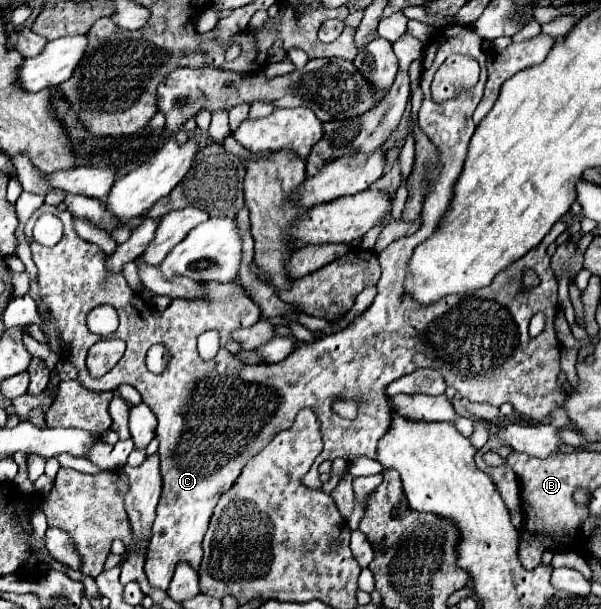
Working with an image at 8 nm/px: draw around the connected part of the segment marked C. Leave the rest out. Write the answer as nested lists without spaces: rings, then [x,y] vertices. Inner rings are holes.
[[[448,25],[440,31],[436,31],[432,35],[432,39],[428,41],[426,49],[424,49],[424,63],[422,63],[422,79],[420,79],[420,89],[424,93],[422,99],[422,107],[418,111],[418,125],[420,129],[428,135],[428,139],[436,145],[438,149],[438,163],[428,171],[428,191],[424,195],[422,201],[422,225],[420,229],[410,235],[410,237],[402,237],[398,241],[394,241],[392,245],[388,245],[388,249],[384,249],[378,259],[380,259],[380,267],[382,267],[382,277],[378,281],[378,295],[372,301],[372,305],[358,315],[346,329],[340,329],[336,333],[330,333],[322,339],[316,339],[314,343],[308,343],[300,349],[296,349],[288,359],[280,361],[280,363],[272,363],[272,365],[244,365],[242,361],[234,359],[234,353],[226,349],[226,343],[232,341],[232,333],[240,327],[250,327],[260,319],[260,311],[258,307],[252,303],[252,299],[246,295],[246,291],[238,285],[238,283],[206,283],[204,285],[204,293],[202,297],[196,299],[172,299],[172,303],[158,313],[156,309],[148,309],[146,303],[142,303],[140,297],[132,297],[132,289],[126,283],[126,279],[122,275],[116,277],[108,277],[108,273],[104,273],[104,263],[100,259],[98,247],[92,243],[86,243],[84,239],[80,239],[74,231],[72,225],[72,215],[68,211],[58,211],[56,207],[50,205],[42,205],[38,211],[34,211],[34,215],[30,217],[30,221],[26,223],[26,237],[32,241],[32,227],[36,223],[36,219],[42,213],[52,213],[56,215],[62,223],[64,223],[64,237],[58,245],[54,247],[44,247],[36,241],[30,243],[32,249],[32,259],[38,267],[38,287],[40,287],[40,295],[42,301],[46,303],[46,307],[50,309],[50,317],[56,321],[56,325],[62,331],[62,339],[64,339],[64,357],[68,361],[72,361],[78,371],[80,377],[78,381],[94,391],[114,391],[118,389],[118,385],[128,383],[132,387],[136,387],[136,391],[142,395],[142,401],[152,409],[152,413],[158,419],[158,427],[156,427],[156,437],[160,439],[160,469],[162,469],[162,477],[164,477],[164,487],[162,487],[162,497],[156,509],[156,519],[152,525],[152,543],[148,547],[148,557],[146,557],[146,577],[150,581],[152,587],[158,589],[168,589],[172,573],[174,573],[174,565],[178,561],[190,561],[194,569],[198,569],[200,561],[202,561],[202,539],[204,533],[208,531],[208,521],[214,513],[216,501],[220,499],[222,493],[226,493],[238,479],[242,467],[246,465],[246,461],[256,455],[260,449],[264,449],[264,445],[268,445],[272,441],[272,437],[284,429],[288,429],[292,425],[292,421],[296,419],[296,413],[300,409],[312,409],[318,415],[318,421],[322,425],[322,435],[324,435],[324,449],[318,455],[318,459],[314,461],[314,465],[310,467],[310,471],[304,477],[304,485],[310,489],[320,489],[322,481],[318,475],[318,465],[326,459],[334,461],[338,457],[343,457],[347,461],[353,461],[356,457],[376,457],[376,443],[378,439],[388,431],[390,425],[390,409],[384,397],[384,389],[386,385],[390,385],[392,381],[400,379],[402,375],[408,375],[420,367],[430,367],[430,369],[438,369],[448,385],[454,385],[454,389],[464,395],[470,401],[476,403],[490,403],[490,405],[502,405],[502,403],[512,403],[514,411],[518,415],[526,415],[528,419],[540,423],[542,419],[546,419],[556,407],[562,407],[566,401],[566,393],[564,389],[558,385],[558,371],[560,371],[560,343],[554,331],[554,317],[556,317],[556,309],[558,309],[558,283],[554,279],[554,273],[550,271],[550,257],[546,255],[546,247],[550,243],[556,241],[556,237],[568,227],[566,223],[558,221],[550,233],[540,241],[540,245],[536,245],[534,249],[530,249],[522,259],[514,261],[508,269],[500,271],[494,281],[480,289],[480,291],[472,291],[472,293],[462,293],[462,295],[446,295],[430,305],[422,305],[418,301],[412,299],[410,293],[404,291],[404,279],[406,279],[406,267],[408,261],[412,259],[412,253],[416,249],[416,245],[420,245],[422,241],[426,241],[442,223],[444,215],[448,213],[448,209],[452,207],[452,193],[454,193],[454,185],[460,179],[460,173],[464,169],[464,157],[468,151],[468,143],[474,135],[474,123],[472,123],[472,113],[478,107],[482,93],[484,93],[484,85],[486,85],[486,55],[482,51],[482,39],[476,33],[474,25]],[[454,53],[462,53],[462,55],[470,55],[474,59],[478,59],[480,63],[480,81],[476,83],[472,91],[463,92],[452,101],[446,103],[432,103],[430,99],[430,83],[434,79],[434,73],[438,71],[438,67]],[[524,269],[532,269],[538,277],[540,277],[540,285],[538,287],[530,287],[524,289],[522,285],[522,273]],[[96,305],[112,305],[118,315],[120,315],[120,327],[110,335],[116,339],[124,339],[126,341],[126,361],[128,363],[142,363],[142,365],[116,365],[110,373],[106,373],[104,377],[92,377],[88,373],[86,367],[86,358],[88,351],[96,341],[100,341],[100,335],[94,335],[88,325],[86,325],[86,315],[90,311],[90,307]],[[538,311],[546,313],[546,329],[542,335],[538,337],[530,337],[528,335],[528,323],[532,319],[532,315],[536,315]],[[216,329],[222,337],[222,345],[218,355],[212,361],[202,361],[196,349],[196,339],[200,333]],[[154,343],[164,343],[170,353],[170,367],[162,373],[162,375],[154,375],[146,369],[144,365],[144,357],[150,345]],[[336,397],[350,397],[350,399],[358,399],[362,401],[366,397],[366,403],[360,403],[358,407],[358,417],[354,421],[342,419],[340,415],[336,415],[330,409],[332,399]],[[226,449],[244,449],[238,455],[222,455],[218,451],[226,451]]]

